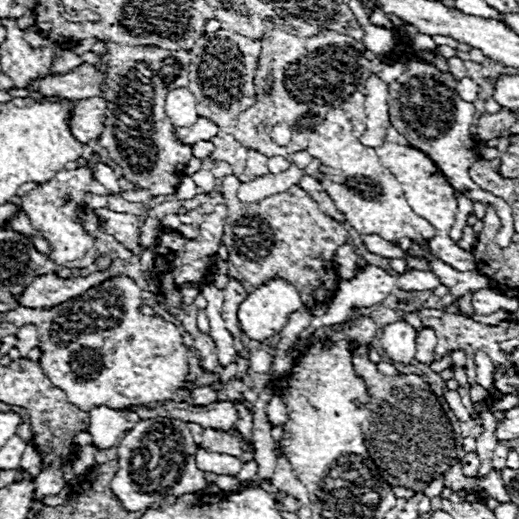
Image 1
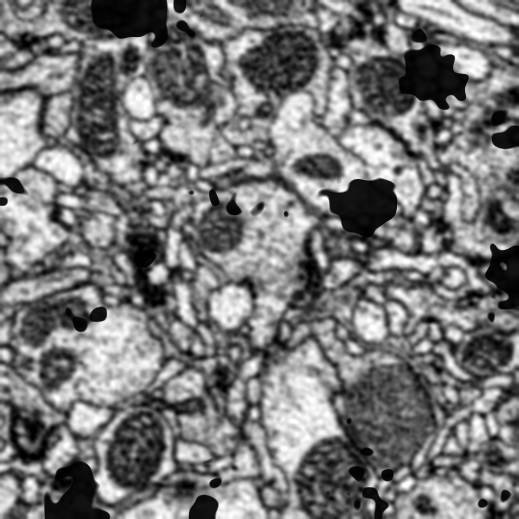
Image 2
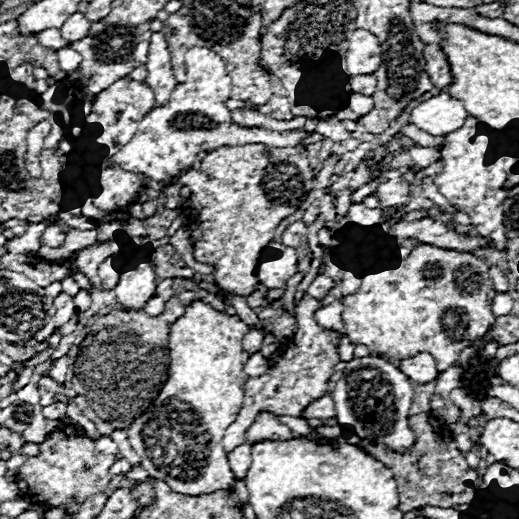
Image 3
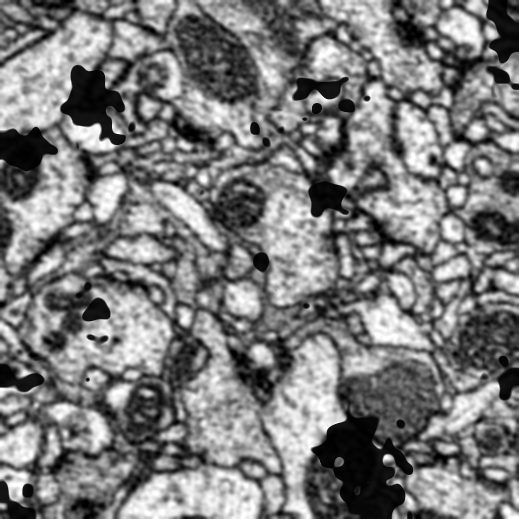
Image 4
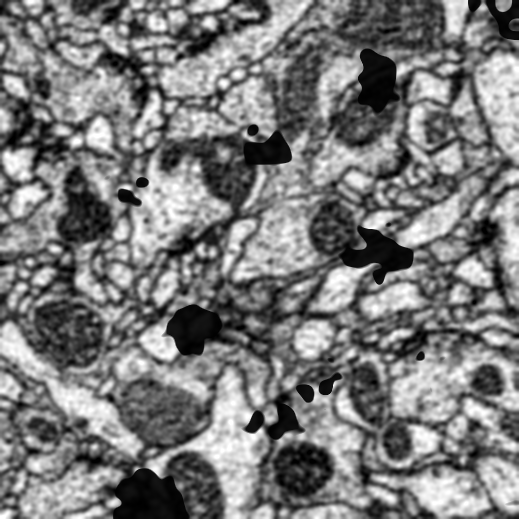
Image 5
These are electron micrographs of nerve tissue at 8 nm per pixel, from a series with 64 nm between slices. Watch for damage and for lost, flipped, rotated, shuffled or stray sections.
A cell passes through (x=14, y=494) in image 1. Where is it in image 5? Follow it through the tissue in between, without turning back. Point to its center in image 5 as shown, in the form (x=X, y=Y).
(x=502, y=478)

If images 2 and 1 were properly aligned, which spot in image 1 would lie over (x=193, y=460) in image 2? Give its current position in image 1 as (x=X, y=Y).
(x=214, y=470)

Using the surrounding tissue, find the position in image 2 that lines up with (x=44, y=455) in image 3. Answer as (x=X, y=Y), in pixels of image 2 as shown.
(x=464, y=495)

